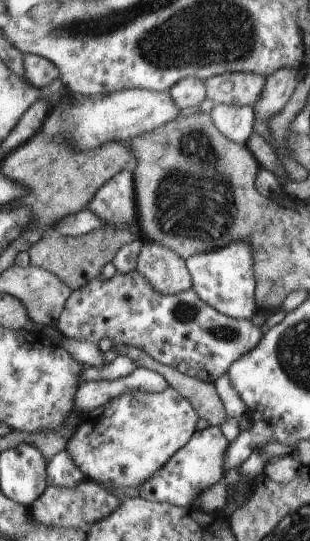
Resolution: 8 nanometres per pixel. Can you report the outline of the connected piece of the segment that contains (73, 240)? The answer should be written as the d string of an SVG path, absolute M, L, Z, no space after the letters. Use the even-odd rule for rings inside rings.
M102 225L79 236L46 233L27 251L28 265L49 271L71 290L75 290L82 287L89 279L98 276L100 268L104 267L106 263L112 262L119 249L138 236L132 228L121 230L110 225Z

